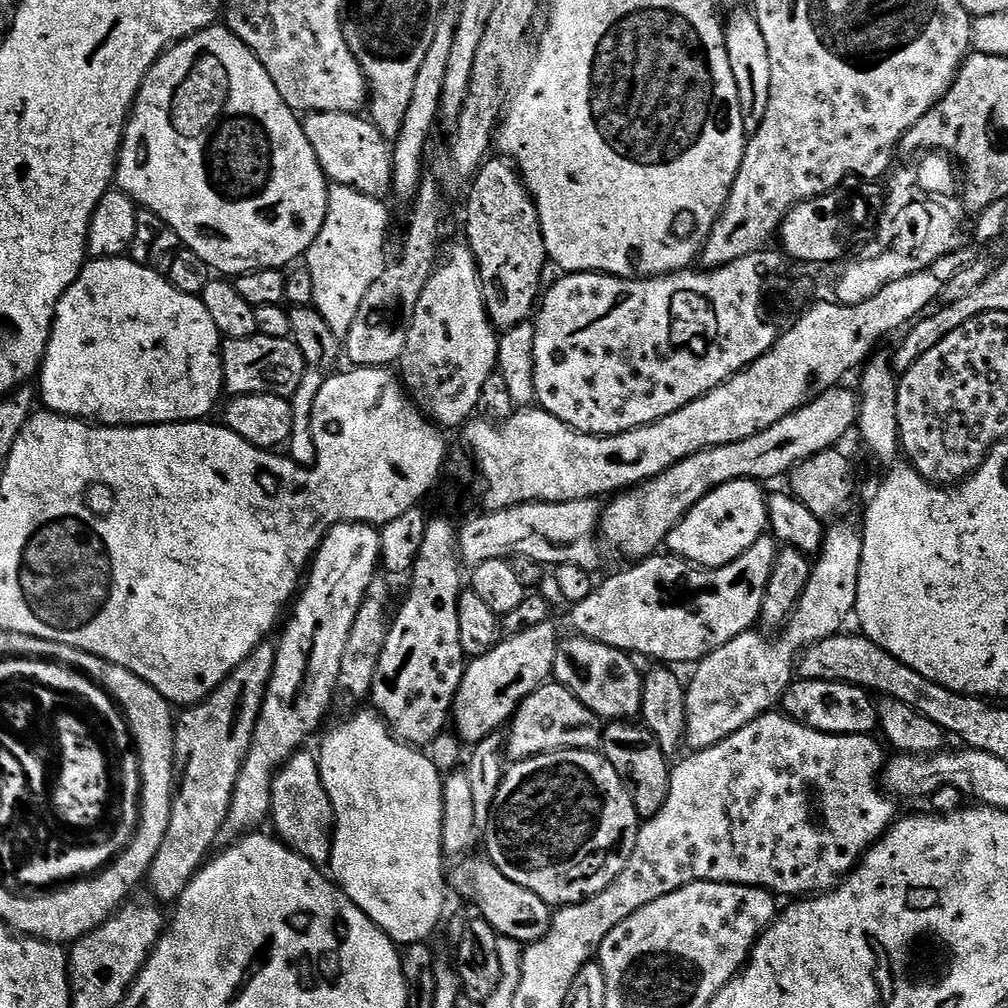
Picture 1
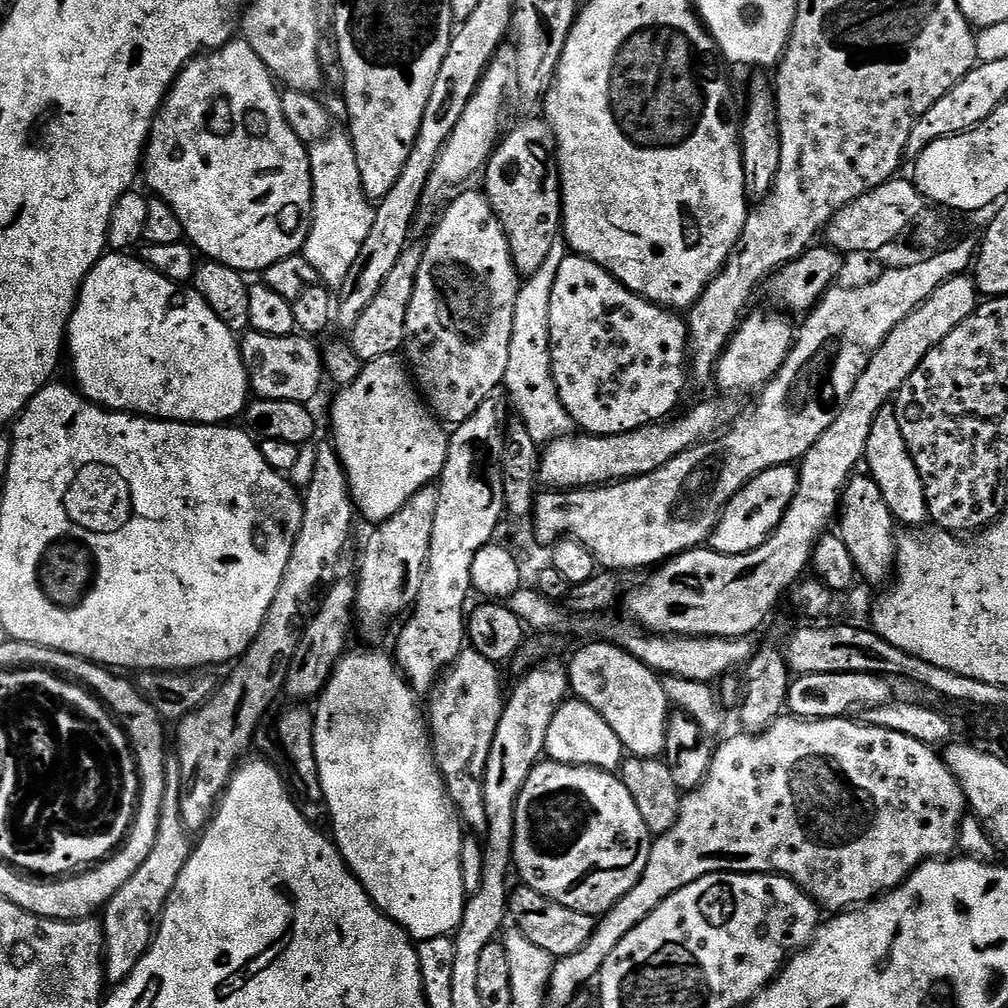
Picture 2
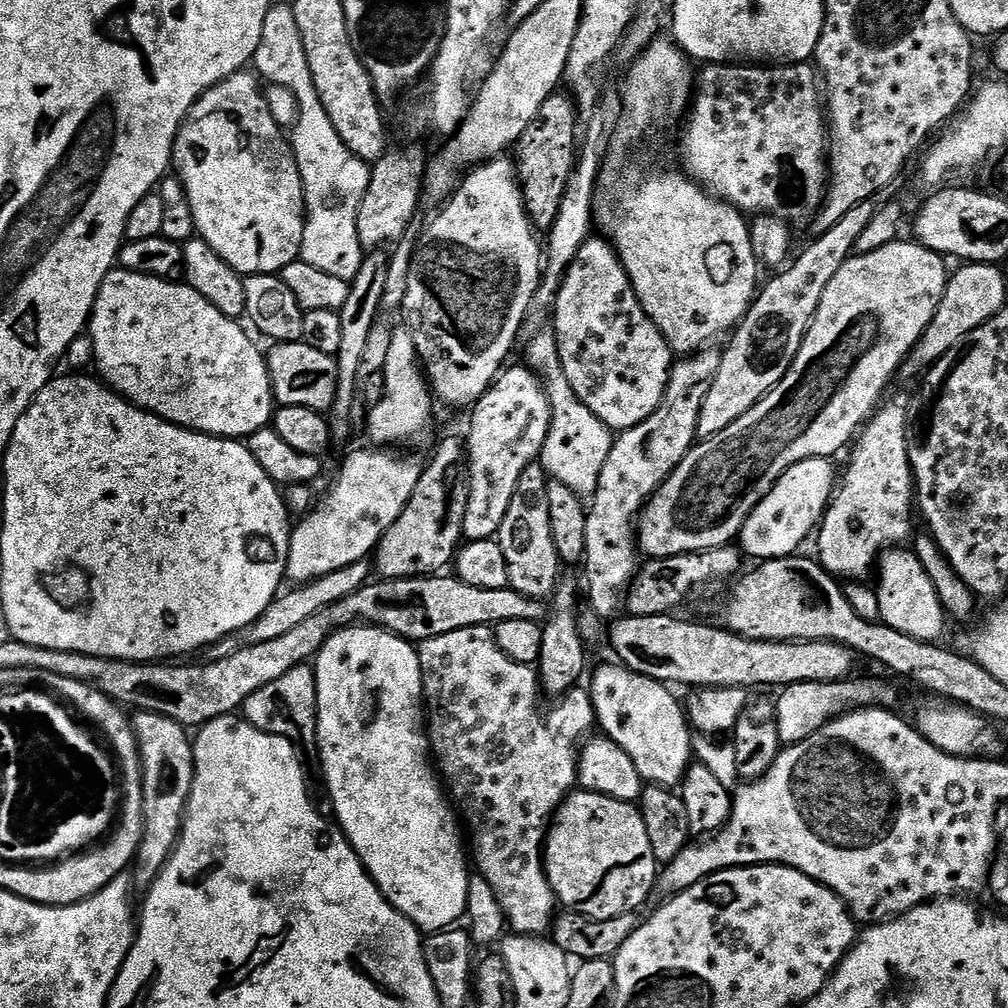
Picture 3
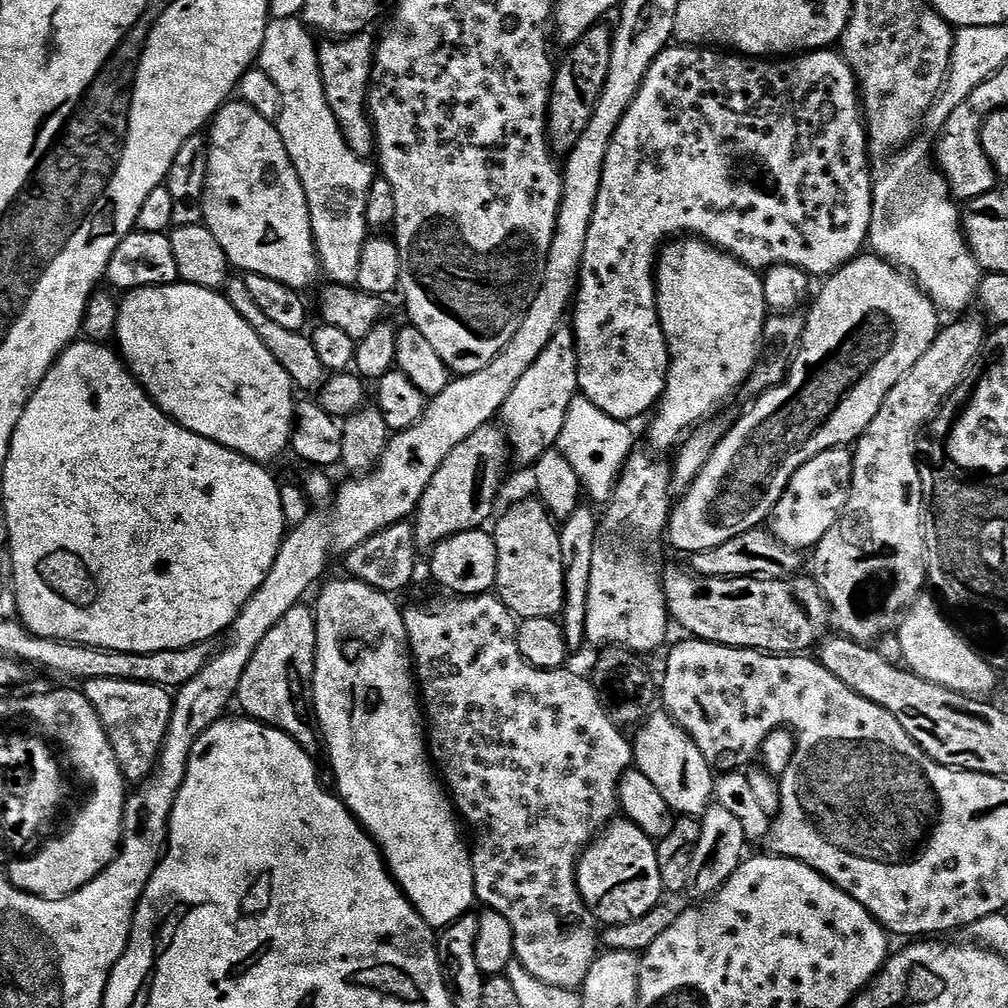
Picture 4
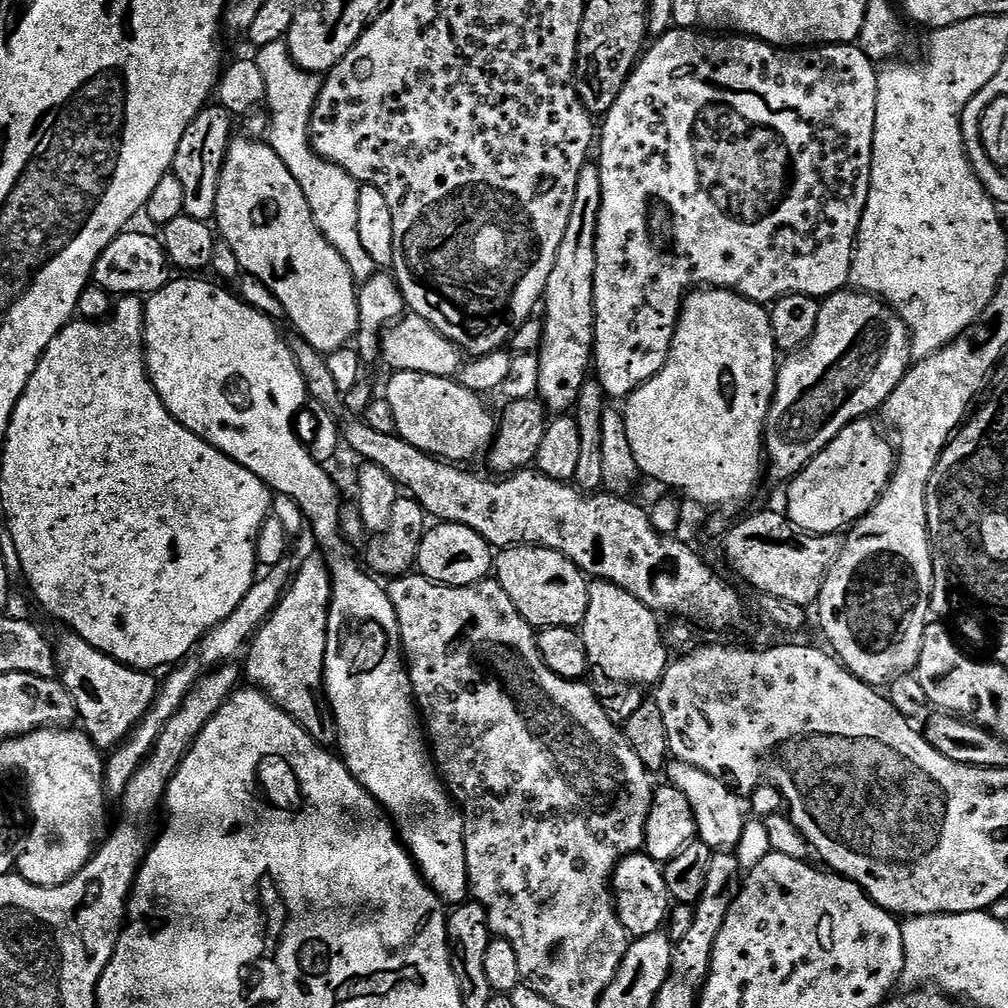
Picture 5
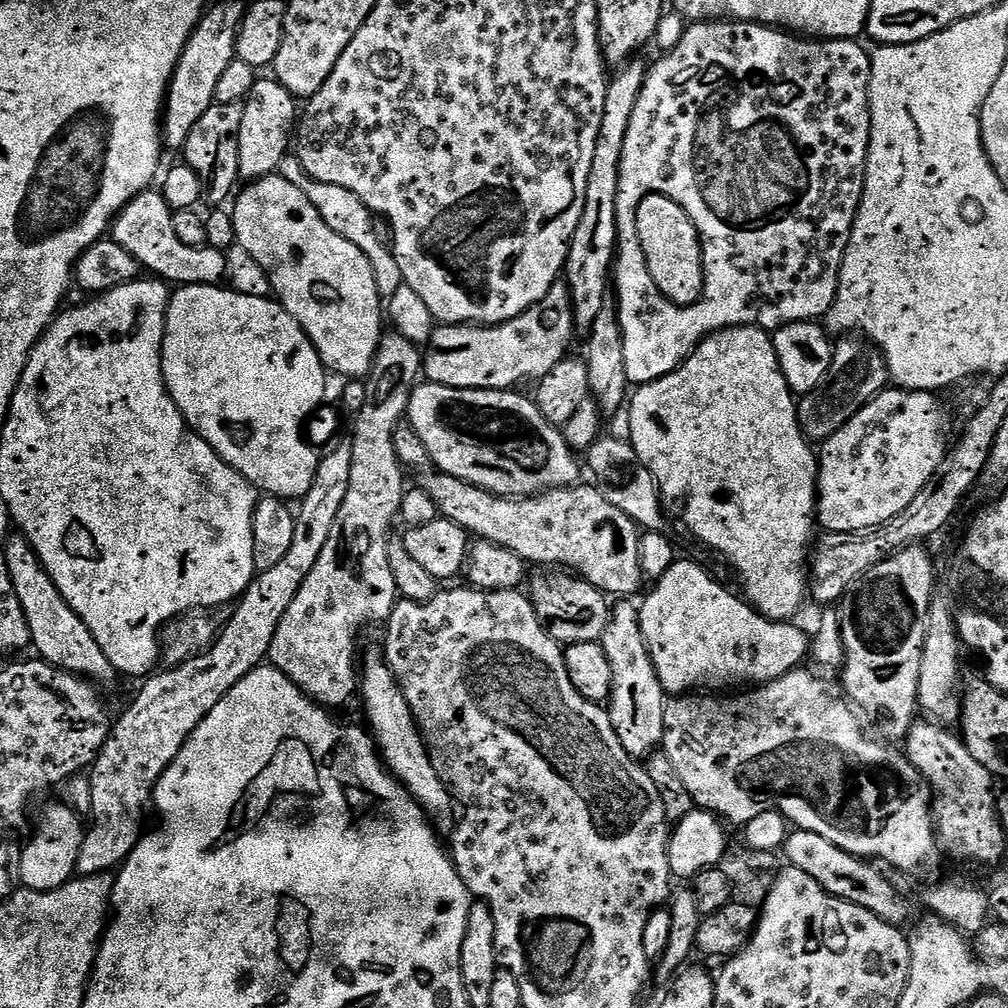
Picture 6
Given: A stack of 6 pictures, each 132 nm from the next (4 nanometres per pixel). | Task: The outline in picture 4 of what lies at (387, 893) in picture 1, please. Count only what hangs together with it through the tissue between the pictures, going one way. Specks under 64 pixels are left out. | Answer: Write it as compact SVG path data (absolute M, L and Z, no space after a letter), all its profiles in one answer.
M343 578L325 583L319 589L320 597L314 603L314 619L316 622L316 669L312 679L312 700L316 704L316 718L320 722L323 743L328 748L328 760L332 763L332 772L336 775L336 788L344 805L350 809L352 815L359 820L365 832L376 842L392 873L392 879L400 885L408 901L416 908L418 915L428 923L433 930L443 930L458 918L469 915L473 911L472 904L477 903L476 887L474 886L474 870L472 869L472 853L469 845L460 837L461 821L458 813L442 783L441 777L434 771L433 761L430 759L430 748L426 743L426 728L422 723L422 704L412 693L414 688L414 661L408 647L408 635L404 625L404 614L401 605L396 605L391 595L379 592L377 588L366 586L366 582Z

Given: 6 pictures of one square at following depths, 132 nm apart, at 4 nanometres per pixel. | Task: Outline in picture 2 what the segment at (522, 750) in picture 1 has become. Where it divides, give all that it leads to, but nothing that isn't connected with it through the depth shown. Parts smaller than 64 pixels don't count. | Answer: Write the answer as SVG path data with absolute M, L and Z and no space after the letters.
M569 698L556 707L544 731L544 756L559 764L590 766L603 772L616 772L626 759L626 751L618 734L593 706L577 698Z

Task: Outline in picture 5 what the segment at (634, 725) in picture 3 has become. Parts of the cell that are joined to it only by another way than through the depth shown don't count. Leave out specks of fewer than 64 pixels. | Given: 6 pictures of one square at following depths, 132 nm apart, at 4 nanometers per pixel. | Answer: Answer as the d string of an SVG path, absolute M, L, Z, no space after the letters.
M671 761L666 768L669 785L679 790L690 802L695 816L697 837L699 841L713 848L715 851L733 851L737 849L746 824L746 814L740 806L739 795L725 782L706 775L697 767L688 763Z

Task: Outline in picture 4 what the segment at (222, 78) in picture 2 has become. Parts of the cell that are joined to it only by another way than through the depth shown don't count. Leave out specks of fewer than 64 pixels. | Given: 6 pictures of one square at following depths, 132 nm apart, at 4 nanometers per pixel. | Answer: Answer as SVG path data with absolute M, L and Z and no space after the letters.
M232 98L216 111L216 115L210 121L211 128L212 136L210 135L208 146L208 173L206 174L206 186L204 187L204 219L202 221L204 227L210 230L210 234L214 234L214 238L218 238L218 243L222 246L222 250L226 250L228 263L233 269L241 268L241 273L244 274L274 278L274 282L282 282L286 286L297 290L305 290L304 288L310 287L315 282L316 275L318 277L321 275L320 258L316 254L316 243L312 237L312 223L310 222L310 210L306 202L306 190L298 178L298 170L294 170L294 166L290 162L290 154L282 142L279 127L273 121L262 118L262 114L258 114L252 106L245 104L243 100Z

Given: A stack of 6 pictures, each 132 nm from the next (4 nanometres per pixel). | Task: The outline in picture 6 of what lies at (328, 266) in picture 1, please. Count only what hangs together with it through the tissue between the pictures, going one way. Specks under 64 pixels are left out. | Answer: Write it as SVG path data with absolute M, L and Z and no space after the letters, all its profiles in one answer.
M296 166L290 170L287 169L286 175L290 182L294 182L304 191L306 198L310 198L310 202L314 202L318 214L324 219L326 226L330 226L330 230L334 230L342 238L354 242L354 246L358 246L358 250L362 250L366 254L367 261L370 262L371 270L374 272L375 285L378 286L381 299L390 299L394 292L404 284L401 271L396 256L393 255L385 241L383 244L375 233L376 228L372 225L373 213L369 212L366 205L361 202L358 194L337 184L323 184L317 180L311 180L303 170Z

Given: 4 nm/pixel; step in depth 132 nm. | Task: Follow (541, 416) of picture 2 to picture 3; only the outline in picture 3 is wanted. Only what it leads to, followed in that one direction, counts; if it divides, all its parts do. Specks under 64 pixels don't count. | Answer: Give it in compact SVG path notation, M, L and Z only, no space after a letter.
M548 326L538 331L527 342L525 363L540 377L551 406L552 422L540 451L539 463L551 479L569 486L570 490L582 498L590 498L597 490L598 475L601 474L612 449L613 431L605 427L574 394L562 368L561 358L558 357L557 338L553 327Z

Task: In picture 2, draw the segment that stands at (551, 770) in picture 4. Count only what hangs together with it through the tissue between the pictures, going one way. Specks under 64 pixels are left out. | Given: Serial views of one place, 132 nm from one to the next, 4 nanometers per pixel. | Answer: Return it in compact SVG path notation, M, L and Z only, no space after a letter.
M471 646L465 647L452 665L441 675L436 682L436 687L430 693L432 699L432 713L426 716L430 725L432 737L432 753L436 756L436 765L440 771L440 777L448 788L450 798L456 803L459 815L469 825L483 829L486 821L484 818L484 775L486 774L486 762L490 758L490 746L494 742L494 730L498 730L498 722L502 718L502 710L506 699L506 688L500 685L501 669L490 658L482 658L478 650Z

